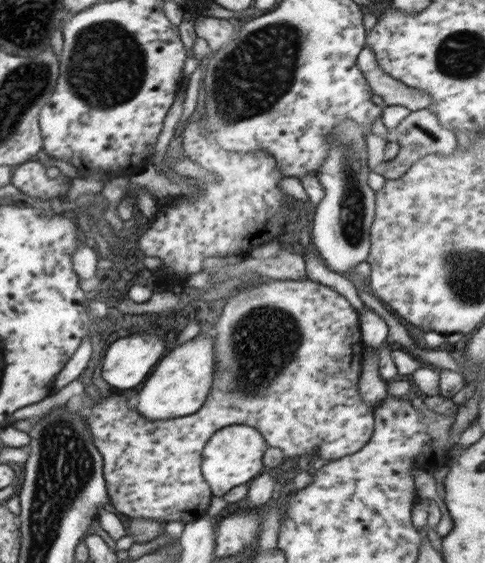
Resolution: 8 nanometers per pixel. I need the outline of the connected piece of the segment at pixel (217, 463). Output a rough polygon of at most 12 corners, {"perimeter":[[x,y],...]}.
{"perimeter":[[225,426],[203,448],[213,496],[262,473],[266,441],[252,426]]}

